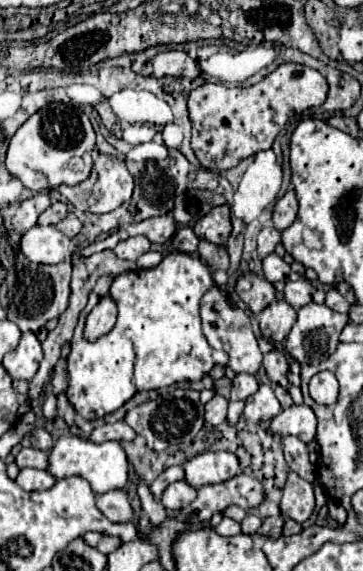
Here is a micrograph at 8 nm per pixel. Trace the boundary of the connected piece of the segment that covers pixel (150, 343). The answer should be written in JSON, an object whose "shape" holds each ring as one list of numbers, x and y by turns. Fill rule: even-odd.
{"shape":[[170,253,162,259,162,263,154,269,136,269,130,273,122,273,114,279,110,287,110,297,114,299,118,307,118,319,110,333,100,337,96,343,90,343,82,337,86,315,96,307,100,301,96,293,90,293,88,305,82,309,74,337,70,341,72,351,68,355,68,391,66,397,72,403,72,407,88,421,100,419,116,409,120,409,128,399,132,399,138,391,150,391,170,385,170,333,174,333,174,383,180,381,200,381,206,377,214,365,228,365,228,355,224,351,216,351,208,345,208,341,202,335,200,329,200,315,198,315,198,303,202,295,214,285,210,269,196,257,190,257,188,253],[128,349,134,351,134,361,128,357]]}

